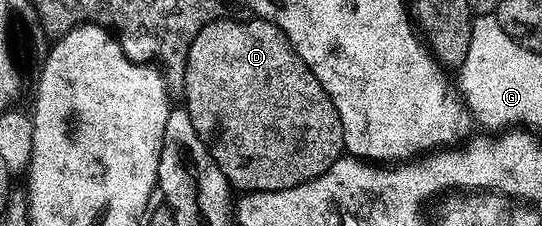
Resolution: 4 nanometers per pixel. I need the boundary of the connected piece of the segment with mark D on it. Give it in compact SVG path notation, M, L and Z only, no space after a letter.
M226 19L212 21L195 35L195 39L189 45L187 51L187 63L185 64L185 92L183 94L183 108L191 115L191 123L199 135L199 139L207 147L211 159L223 171L223 175L229 180L230 186L241 193L266 193L267 191L287 191L291 187L299 187L303 183L313 181L319 175L327 172L332 165L345 153L345 140L343 139L343 123L339 119L339 111L335 111L335 103L323 91L323 83L315 79L311 67L299 59L295 47L283 35L279 27L275 27L269 21L260 19Z

